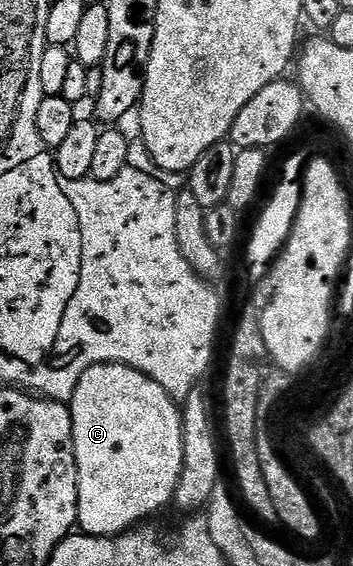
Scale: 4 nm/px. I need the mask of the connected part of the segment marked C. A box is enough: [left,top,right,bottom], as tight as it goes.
[70,363,184,535]

